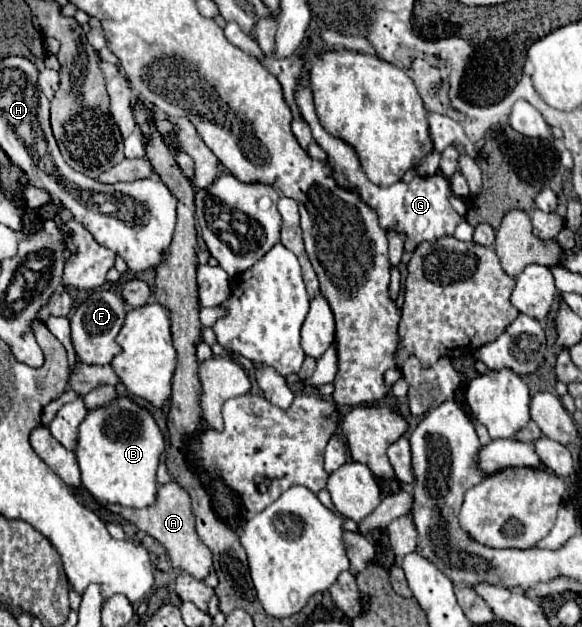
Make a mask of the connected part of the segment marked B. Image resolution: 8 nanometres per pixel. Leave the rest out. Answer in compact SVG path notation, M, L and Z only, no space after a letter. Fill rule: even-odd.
M116 396L110 404L88 410L78 428L76 462L84 488L98 500L132 508L154 504L158 482L156 470L166 442L150 410L138 406L128 396Z

